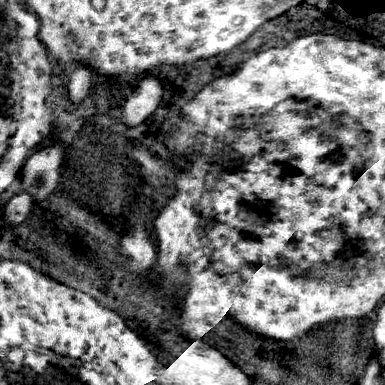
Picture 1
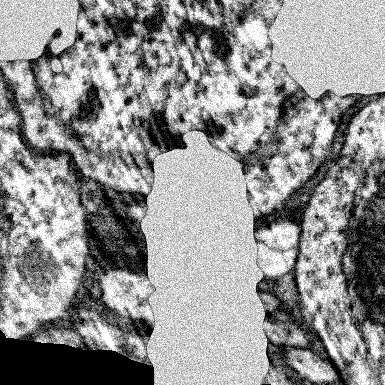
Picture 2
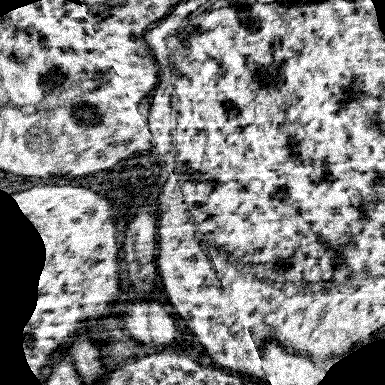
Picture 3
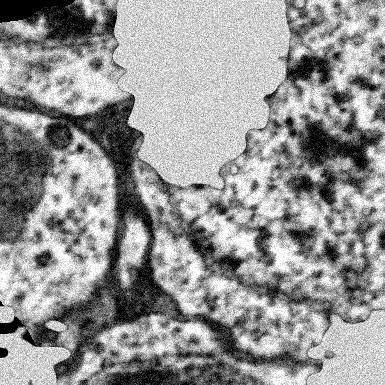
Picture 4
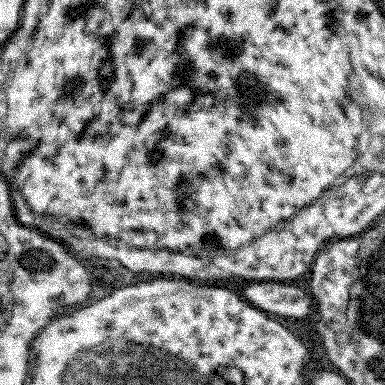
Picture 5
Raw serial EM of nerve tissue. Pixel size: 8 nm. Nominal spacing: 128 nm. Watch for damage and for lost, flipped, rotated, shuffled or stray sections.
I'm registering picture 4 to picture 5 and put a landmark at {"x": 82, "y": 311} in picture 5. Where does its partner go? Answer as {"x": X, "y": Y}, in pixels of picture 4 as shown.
{"x": 66, "y": 111}

